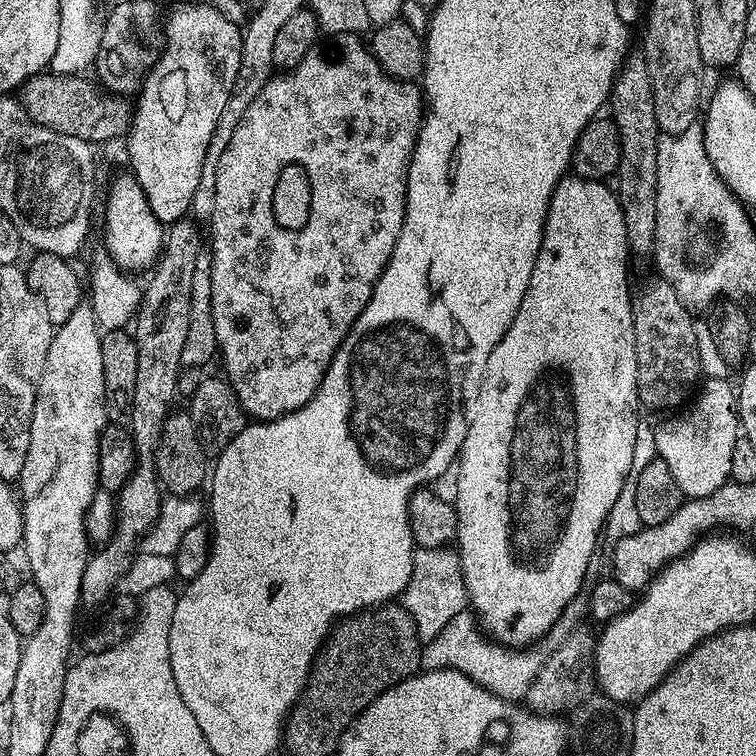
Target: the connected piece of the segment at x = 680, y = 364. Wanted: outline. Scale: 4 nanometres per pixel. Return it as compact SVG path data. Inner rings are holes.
M653 278L640 293L638 291L635 293L632 302L632 321L638 358L636 400L643 407L645 404L652 412L668 414L679 409L681 407L679 404L684 399L687 401L701 383L698 327L696 328L692 320L695 320L693 313L689 312L686 306L682 306L670 282Z

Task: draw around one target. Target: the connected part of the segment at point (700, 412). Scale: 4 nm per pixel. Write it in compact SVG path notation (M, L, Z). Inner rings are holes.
M724 378L705 379L699 389L700 397L698 392L691 401L689 412L669 415L661 419L664 421L660 425L655 425L656 455L670 466L670 474L674 474L674 482L678 482L681 497L709 496L729 483L730 454L740 432L740 418L736 410L737 389L733 385L731 388L728 382Z

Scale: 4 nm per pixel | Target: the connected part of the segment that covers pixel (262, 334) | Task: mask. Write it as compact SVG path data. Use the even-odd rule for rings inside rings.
M352 34L337 36L331 42L329 48L321 47L314 50L306 58L302 58L302 62L298 62L298 66L291 70L281 71L279 74L273 75L272 79L266 82L266 86L262 86L258 98L254 98L254 102L250 102L250 110L246 110L246 114L242 114L242 122L238 122L238 130L234 130L234 135L230 137L230 142L226 145L226 151L223 152L222 158L218 161L218 174L214 178L214 210L212 211L212 219L210 227L212 227L212 245L210 251L212 254L212 265L210 266L210 306L214 314L214 334L218 345L218 360L224 363L226 379L228 385L234 390L234 394L238 398L238 402L245 410L245 413L253 421L277 420L286 414L290 414L294 410L298 410L302 406L306 406L306 402L310 402L310 398L314 398L316 391L320 389L320 383L324 381L326 370L330 366L330 362L334 358L334 354L340 348L340 343L346 338L346 334L352 328L352 323L358 318L358 314L362 314L362 310L368 305L368 299L372 297L372 287L376 285L376 280L382 274L382 270L388 265L390 254L394 250L394 242L398 242L398 234L402 230L402 222L406 214L406 190L408 189L408 167L412 161L414 154L414 146L420 139L420 128L424 125L426 115L426 101L423 91L413 81L396 80L393 76L387 76L382 70L382 66L378 66L378 62L372 56L371 47L367 43L364 44L363 39L357 38Z

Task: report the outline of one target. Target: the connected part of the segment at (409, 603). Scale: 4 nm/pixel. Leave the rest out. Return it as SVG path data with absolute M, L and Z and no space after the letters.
M451 547L416 548L412 554L412 577L402 593L402 606L414 618L414 626L421 642L438 638L438 633L454 619L454 614L462 614L469 607L468 591L462 578L460 553Z

